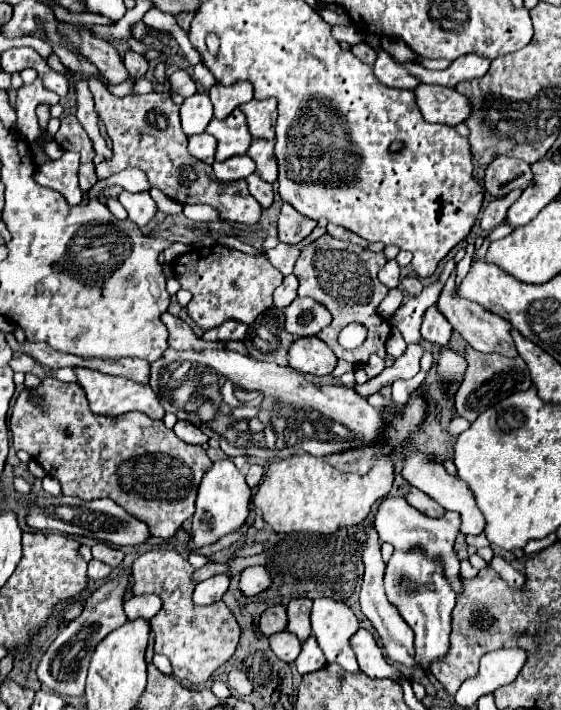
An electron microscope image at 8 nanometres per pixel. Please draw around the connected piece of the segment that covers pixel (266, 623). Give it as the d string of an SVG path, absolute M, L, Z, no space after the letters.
M270 606L260 616L260 630L264 636L284 632L286 630L286 608L284 606Z

